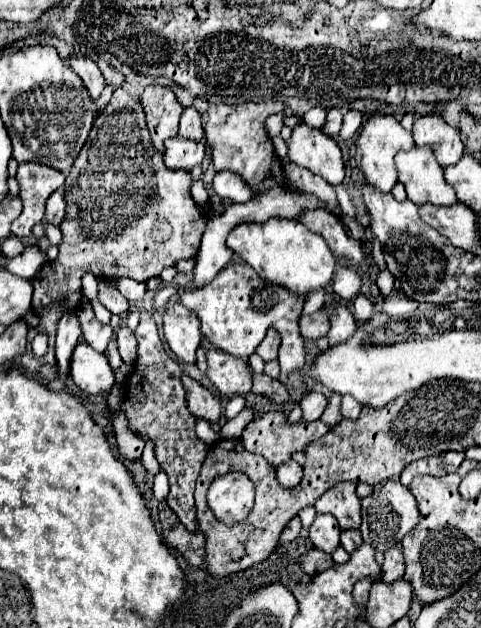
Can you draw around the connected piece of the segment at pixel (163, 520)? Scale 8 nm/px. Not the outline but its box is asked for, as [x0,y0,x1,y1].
[160,501,204,567]

